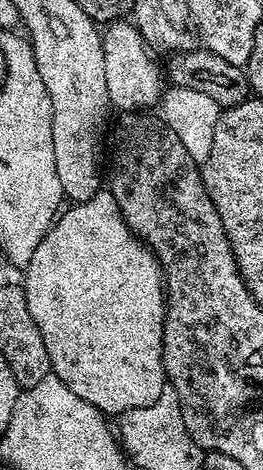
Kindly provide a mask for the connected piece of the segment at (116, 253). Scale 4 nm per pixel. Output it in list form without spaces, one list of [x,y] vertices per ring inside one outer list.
[[[108,190],[96,192],[87,202],[70,203],[54,220],[53,226],[47,230],[43,242],[35,246],[35,254],[31,254],[31,262],[23,270],[23,287],[27,298],[27,310],[31,310],[31,318],[35,318],[35,326],[39,326],[39,334],[43,334],[43,346],[47,346],[49,366],[52,375],[58,376],[65,385],[79,398],[91,402],[106,414],[120,414],[127,410],[139,410],[139,406],[151,406],[159,394],[163,394],[163,386],[167,383],[163,366],[163,326],[165,325],[165,281],[161,279],[161,267],[140,238],[127,226],[121,216],[115,198]]]

